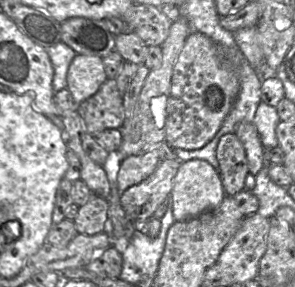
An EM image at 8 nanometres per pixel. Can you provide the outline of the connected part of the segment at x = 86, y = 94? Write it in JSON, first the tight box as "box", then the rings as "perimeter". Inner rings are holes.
{"box":[67,54,107,104],"perimeter":[[[76,54],[67,72],[67,88],[79,104],[96,93],[107,79],[103,58]]]}

